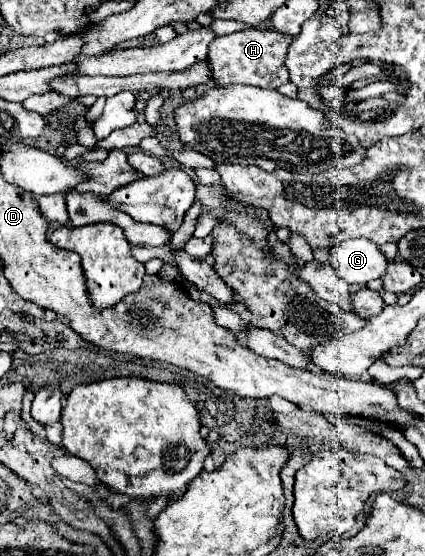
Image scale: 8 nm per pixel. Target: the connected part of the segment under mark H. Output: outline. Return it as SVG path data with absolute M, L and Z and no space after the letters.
M247 28L229 36L219 36L209 44L209 70L217 86L229 84L249 84L257 88L279 88L289 82L289 72L285 68L287 48L293 38L277 30L257 30Z

